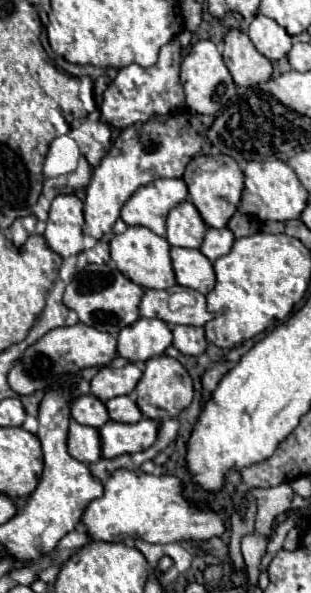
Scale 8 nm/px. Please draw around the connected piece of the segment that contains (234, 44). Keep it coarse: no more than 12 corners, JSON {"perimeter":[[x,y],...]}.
{"perimeter":[[241,28],[223,42],[223,62],[237,86],[271,78],[271,62]]}

